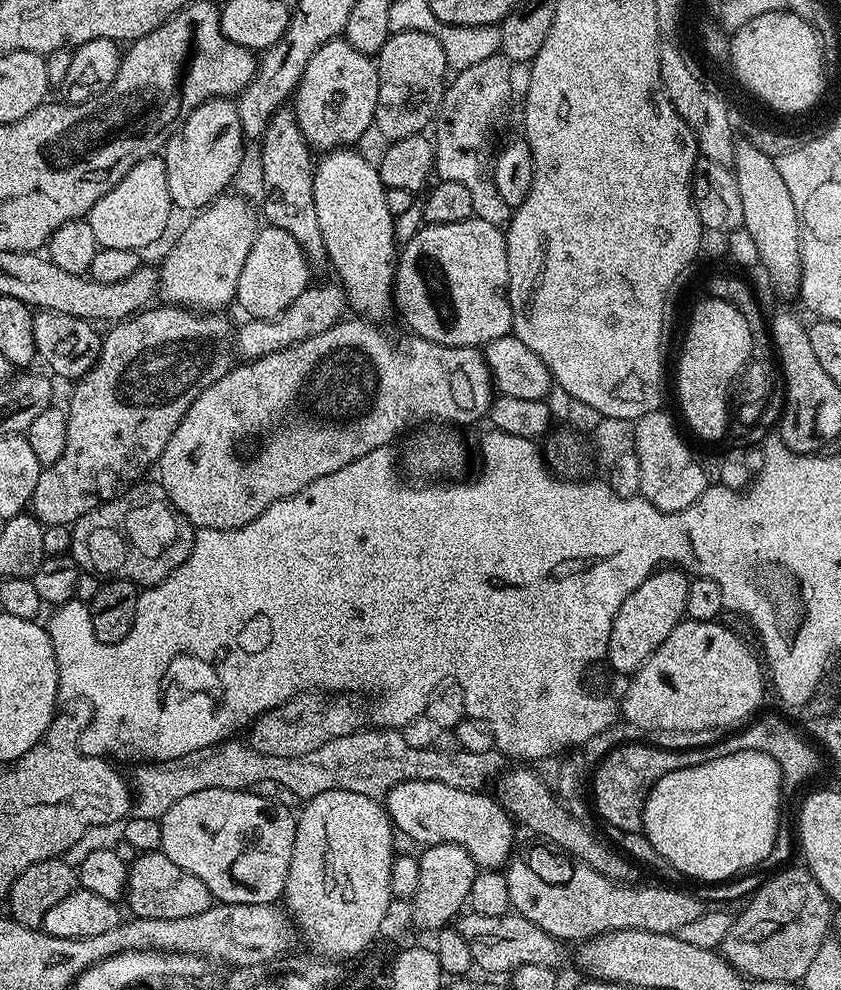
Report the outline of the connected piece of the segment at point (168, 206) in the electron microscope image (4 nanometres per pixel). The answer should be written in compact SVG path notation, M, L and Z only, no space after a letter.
M157 154L138 162L94 206L86 217L90 230L94 230L97 245L110 250L145 250L168 228L168 219L174 215L170 186L166 186L166 166L163 155Z

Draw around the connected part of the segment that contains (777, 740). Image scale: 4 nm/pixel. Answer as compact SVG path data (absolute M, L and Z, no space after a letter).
M768 714L760 717L758 720L753 719L744 730L734 734L729 733L728 737L720 740L717 744L712 744L704 748L686 748L684 750L674 750L672 748L660 748L650 744L622 744L610 752L603 755L603 762L606 764L686 764L687 767L702 765L705 762L712 762L717 758L724 758L729 754L745 752L746 750L754 750L758 753L764 753L774 758L778 762L781 777L781 793L788 796L794 793L804 781L810 779L818 770L820 758L815 750L817 747L795 726L795 728L784 718L776 714Z

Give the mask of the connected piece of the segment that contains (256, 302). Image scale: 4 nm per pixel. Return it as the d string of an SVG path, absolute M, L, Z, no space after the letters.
M271 226L261 227L254 238L254 246L250 246L250 254L246 254L242 274L238 274L235 303L240 304L245 317L274 319L309 288L311 271L313 269L302 246L298 246L298 242L294 240L294 234Z

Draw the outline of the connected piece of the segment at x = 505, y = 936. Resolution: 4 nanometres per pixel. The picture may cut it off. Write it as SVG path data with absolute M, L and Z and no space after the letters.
M468 910L455 921L454 926L462 934L466 946L470 946L473 965L484 972L511 974L523 964L556 968L564 956L565 945L561 941L546 934L546 930L534 926L534 922L515 914L486 918L486 914Z

